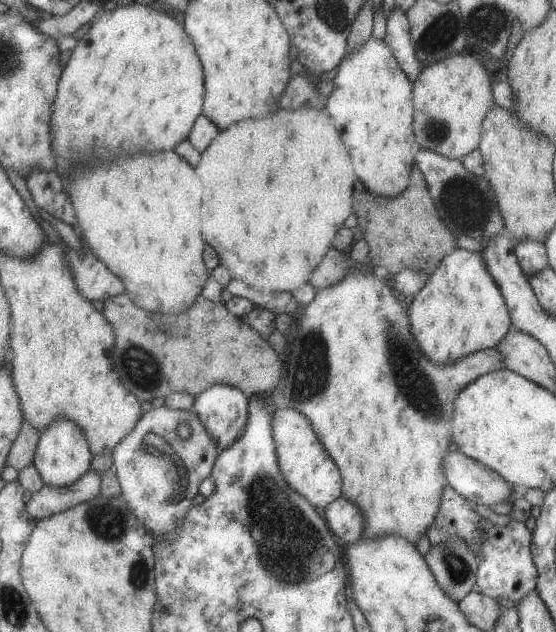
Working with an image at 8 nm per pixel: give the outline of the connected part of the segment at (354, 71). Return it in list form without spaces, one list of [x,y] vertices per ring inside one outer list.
[[[372,37],[362,46],[364,48],[359,48],[356,52],[345,54],[338,65],[338,72],[333,79],[334,92],[327,98],[325,110],[334,118],[334,124],[342,134],[342,140],[346,142],[346,150],[352,158],[352,166],[365,187],[376,196],[394,198],[408,188],[411,170],[415,164],[417,146],[413,126],[413,82],[410,82],[406,73],[400,68],[394,53],[385,41]]]

